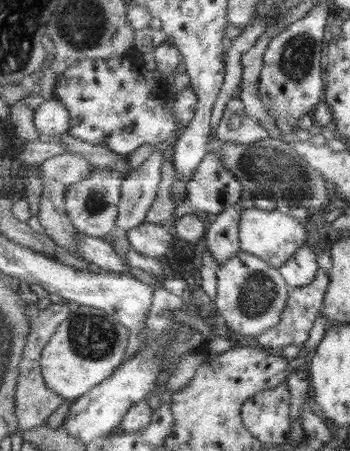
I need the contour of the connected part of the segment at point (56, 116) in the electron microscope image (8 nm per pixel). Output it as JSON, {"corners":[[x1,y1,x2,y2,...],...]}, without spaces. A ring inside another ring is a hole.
{"corners":[[58,99,45,100,37,109,33,125,43,135,61,136,71,130,71,116,63,102]]}

